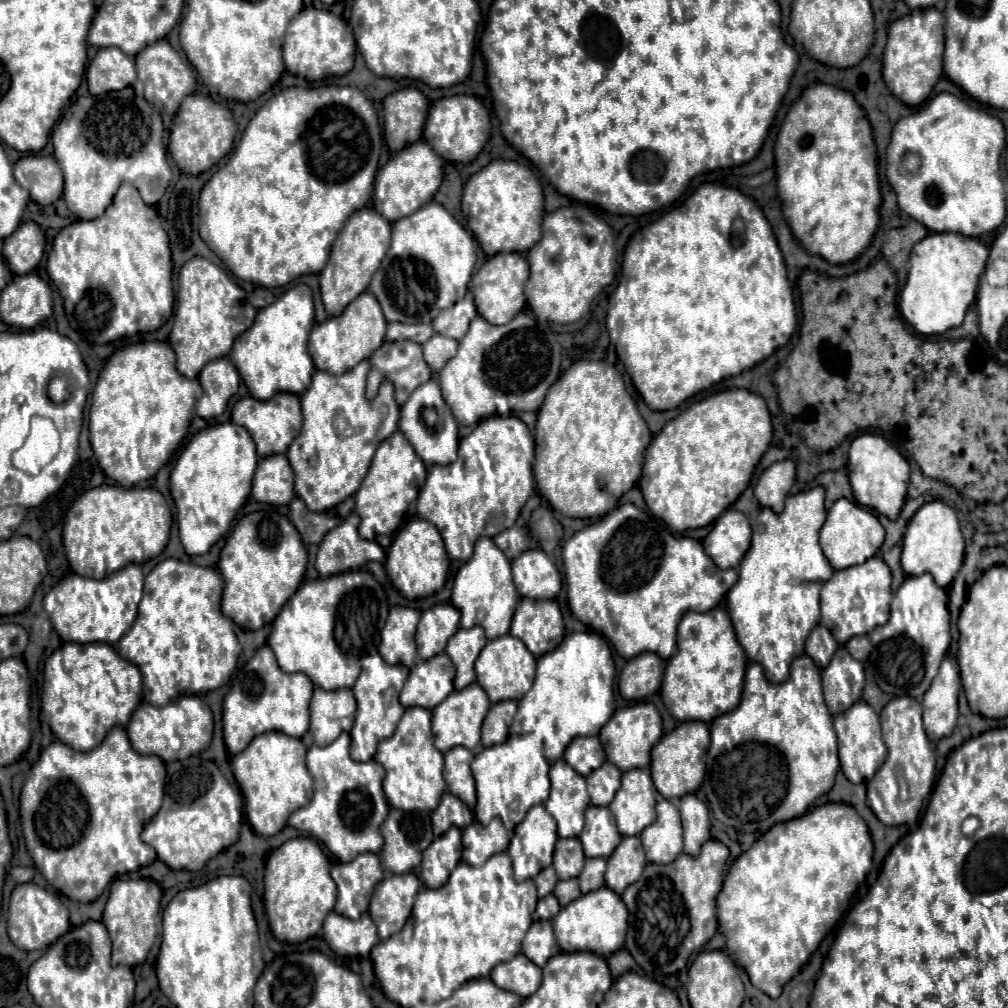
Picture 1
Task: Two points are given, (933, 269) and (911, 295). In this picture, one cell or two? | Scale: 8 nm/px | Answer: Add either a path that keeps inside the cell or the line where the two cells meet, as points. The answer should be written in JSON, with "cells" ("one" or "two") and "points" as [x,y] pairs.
{"cells":"one","points":[[919,281]]}

